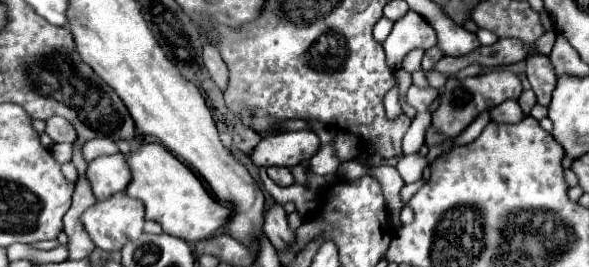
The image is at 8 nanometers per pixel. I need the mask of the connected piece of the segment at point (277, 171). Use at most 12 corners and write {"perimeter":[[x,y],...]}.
{"perimeter":[[268,167],[268,175],[282,187],[294,183],[290,169]]}

